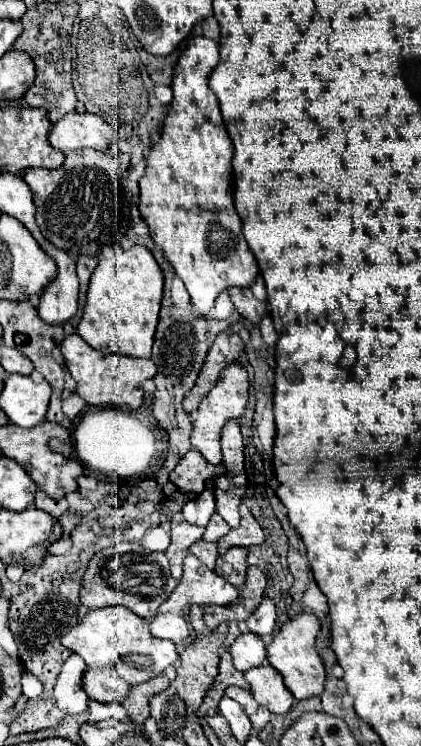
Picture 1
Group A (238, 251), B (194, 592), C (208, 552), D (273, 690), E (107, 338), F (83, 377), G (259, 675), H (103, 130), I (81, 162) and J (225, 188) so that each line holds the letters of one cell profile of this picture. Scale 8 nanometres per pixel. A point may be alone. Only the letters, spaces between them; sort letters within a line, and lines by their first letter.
A J
B
C
D G
E
F
H
I

